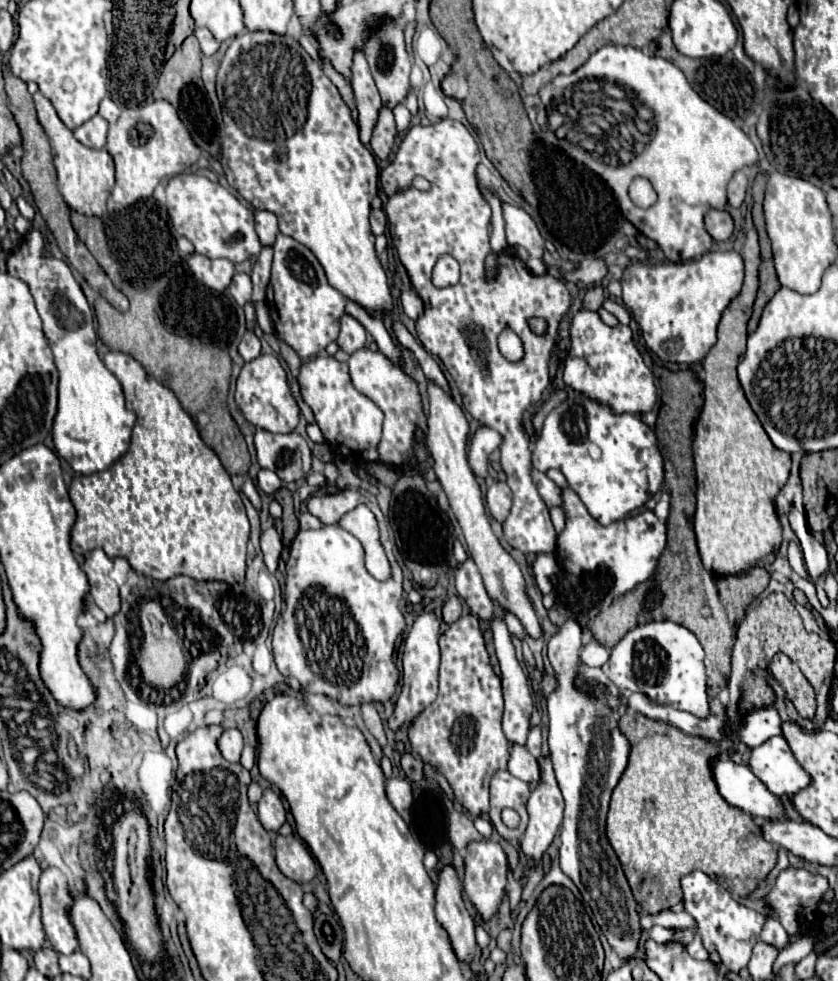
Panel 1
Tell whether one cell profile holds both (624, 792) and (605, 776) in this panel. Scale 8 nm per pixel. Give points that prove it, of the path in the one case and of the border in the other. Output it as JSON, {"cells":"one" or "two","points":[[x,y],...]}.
{"cells":"two","points":[[618,717],[618,728],[630,743],[630,753],[626,769],[610,798],[605,829],[608,842],[612,845],[625,872]]}

